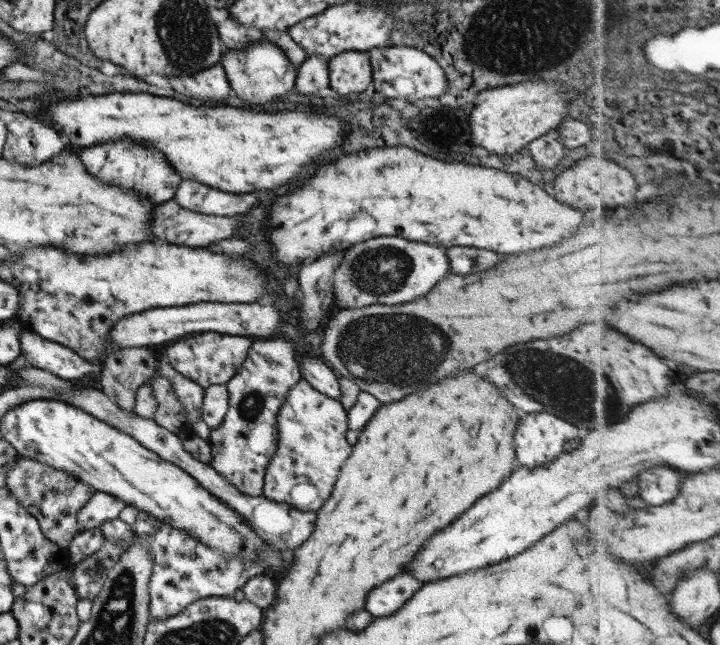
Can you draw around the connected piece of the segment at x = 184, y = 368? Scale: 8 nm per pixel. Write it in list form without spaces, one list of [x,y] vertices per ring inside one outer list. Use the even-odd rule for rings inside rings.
[[[203,332],[185,336],[162,352],[175,372],[205,389],[213,384],[224,385],[245,360],[251,343],[250,339],[241,335]]]

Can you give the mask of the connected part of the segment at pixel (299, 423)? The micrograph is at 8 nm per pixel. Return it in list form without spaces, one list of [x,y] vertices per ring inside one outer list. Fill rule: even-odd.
[[[302,378],[291,386],[278,410],[276,420],[277,446],[268,460],[262,481],[262,495],[267,500],[285,503],[300,511],[316,511],[329,496],[340,466],[349,456],[351,447],[345,438],[346,410],[337,399],[327,398],[309,386]]]

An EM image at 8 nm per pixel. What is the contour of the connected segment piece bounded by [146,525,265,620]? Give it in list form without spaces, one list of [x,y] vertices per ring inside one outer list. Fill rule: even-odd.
[[[161,525],[155,534],[151,534],[146,551],[152,562],[148,582],[149,620],[175,616],[188,604],[201,598],[232,596],[248,578],[261,575],[265,570],[258,560],[243,560],[238,556],[225,558],[216,550],[211,550],[169,525]]]

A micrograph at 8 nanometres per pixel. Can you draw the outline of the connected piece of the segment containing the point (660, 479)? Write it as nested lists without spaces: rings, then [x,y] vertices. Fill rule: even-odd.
[[[667,465],[655,466],[641,472],[636,478],[639,497],[647,504],[661,506],[674,501],[682,489],[687,472]]]

